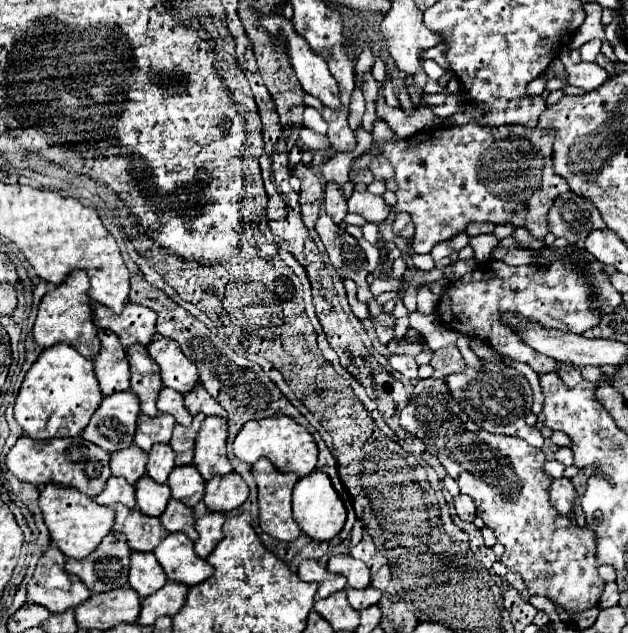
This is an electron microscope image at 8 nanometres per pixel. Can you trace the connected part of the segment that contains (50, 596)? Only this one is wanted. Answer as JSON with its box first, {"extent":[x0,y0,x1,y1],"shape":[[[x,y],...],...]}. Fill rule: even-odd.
{"extent":[28,546,92,614],"shape":[[[50,546],[38,560],[38,566],[28,582],[28,602],[48,608],[52,614],[76,608],[86,602],[92,592],[82,584],[80,578],[66,574],[66,556]]]}

